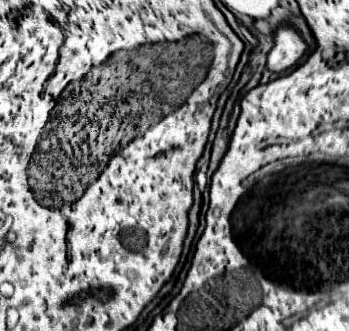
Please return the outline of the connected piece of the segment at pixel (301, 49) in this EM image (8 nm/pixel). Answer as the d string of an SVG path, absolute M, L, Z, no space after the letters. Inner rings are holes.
M281 26L275 32L275 44L267 54L267 68L273 72L283 72L297 66L307 54L307 44L289 26Z

